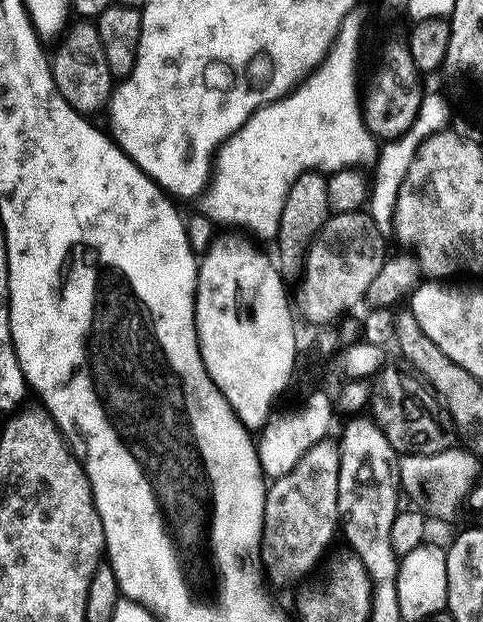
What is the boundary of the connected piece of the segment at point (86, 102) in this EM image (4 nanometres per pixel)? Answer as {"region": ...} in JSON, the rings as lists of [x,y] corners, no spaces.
{"region":[[[92,22],[69,23],[59,37],[60,45],[50,56],[52,77],[56,89],[66,98],[66,102],[75,112],[93,114],[105,107],[112,94],[114,77],[110,66],[106,66],[106,53],[102,51],[102,38],[98,38],[98,30]]]}

